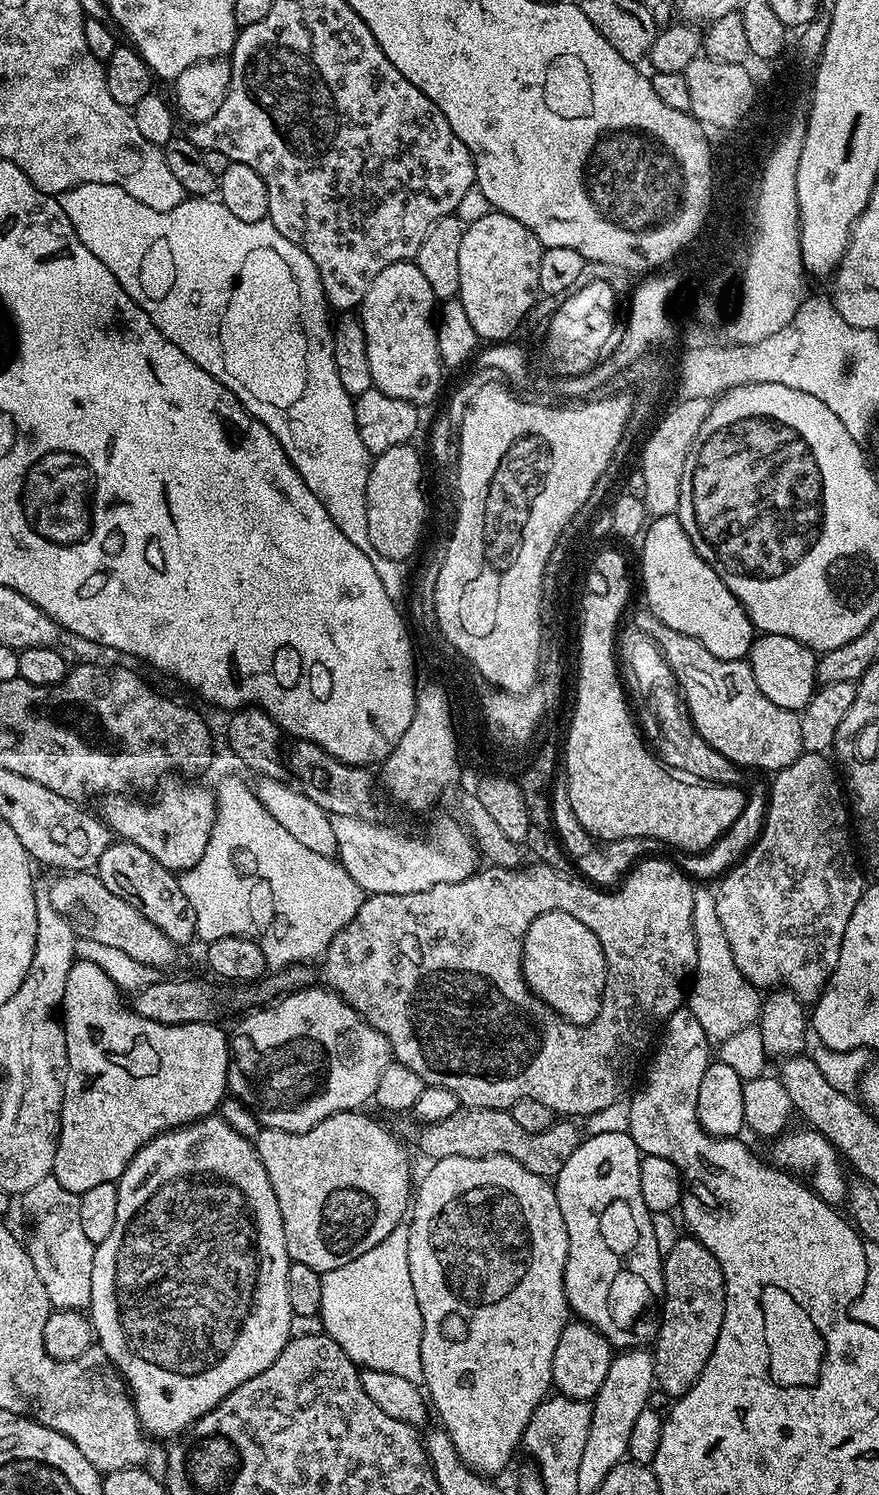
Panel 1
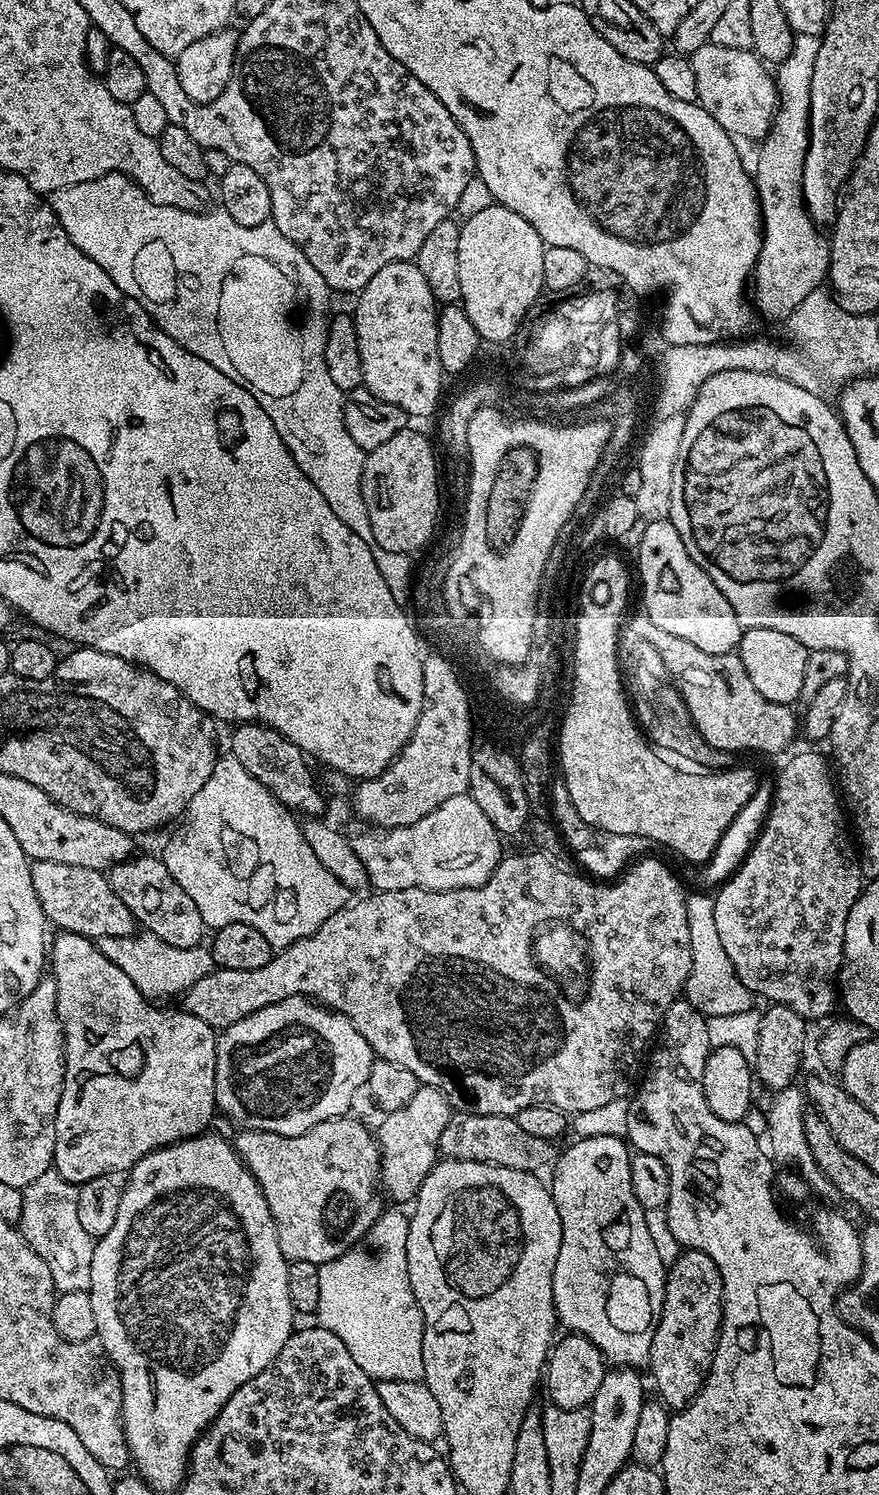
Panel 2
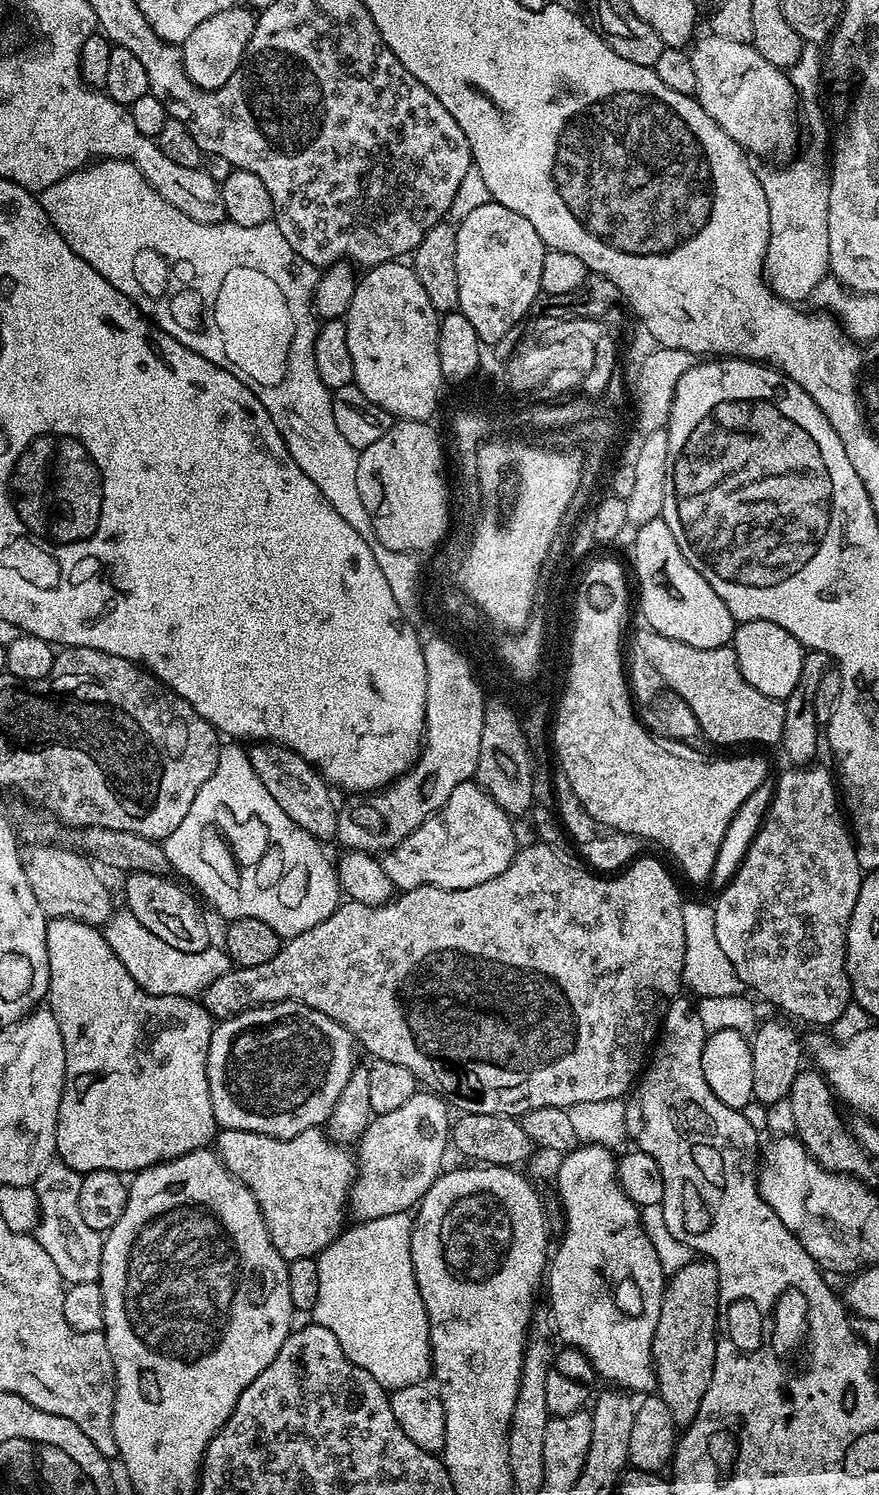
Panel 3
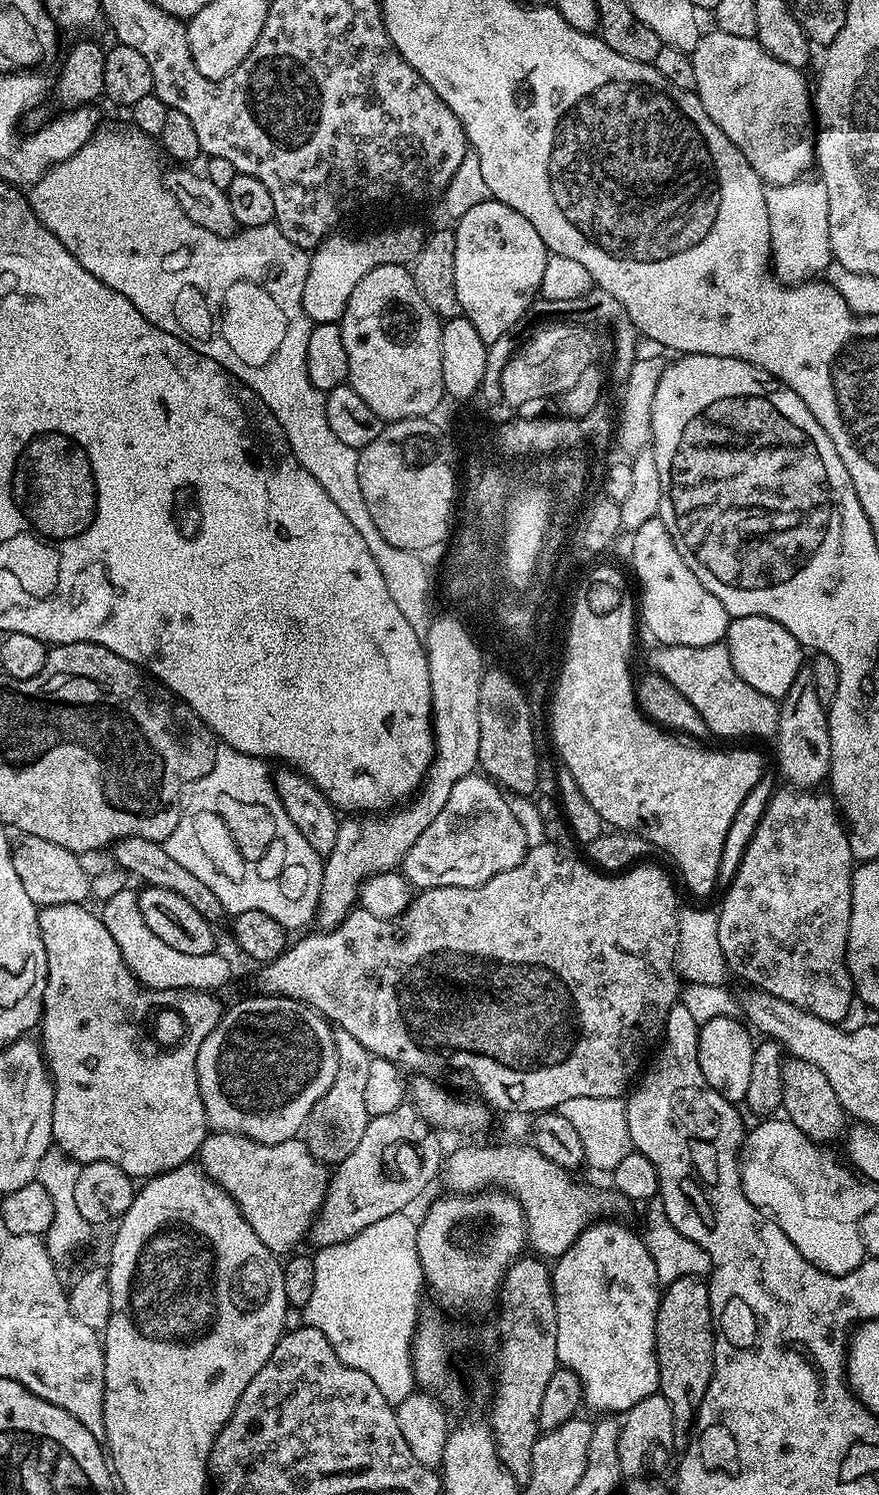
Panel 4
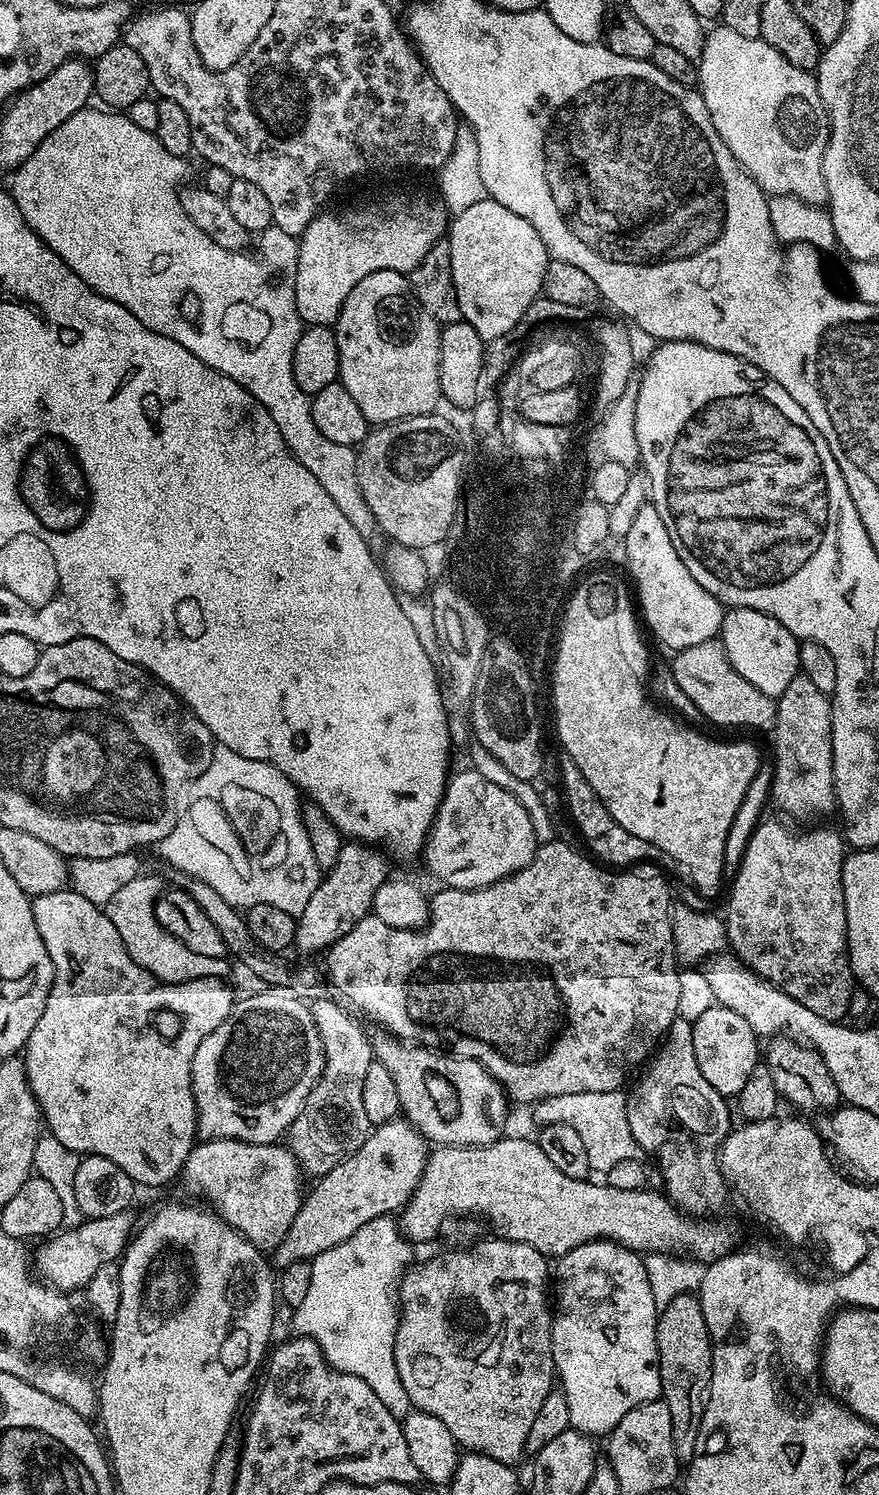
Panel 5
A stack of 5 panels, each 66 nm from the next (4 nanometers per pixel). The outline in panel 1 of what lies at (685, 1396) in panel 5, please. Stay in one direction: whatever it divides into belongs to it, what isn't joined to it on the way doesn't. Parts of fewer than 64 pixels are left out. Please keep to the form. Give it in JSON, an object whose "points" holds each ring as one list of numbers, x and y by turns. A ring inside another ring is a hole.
{"points":[[684,1234,674,1242,674,1248,662,1256,664,1262,664,1298,660,1313,660,1328,654,1347,655,1387,671,1398,685,1396,698,1382,710,1354,718,1342,724,1321,724,1275,718,1258,702,1246,695,1236]]}

